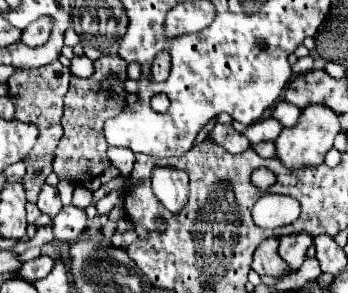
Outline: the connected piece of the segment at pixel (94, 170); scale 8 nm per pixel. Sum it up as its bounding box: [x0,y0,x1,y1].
[54,72,126,182]

